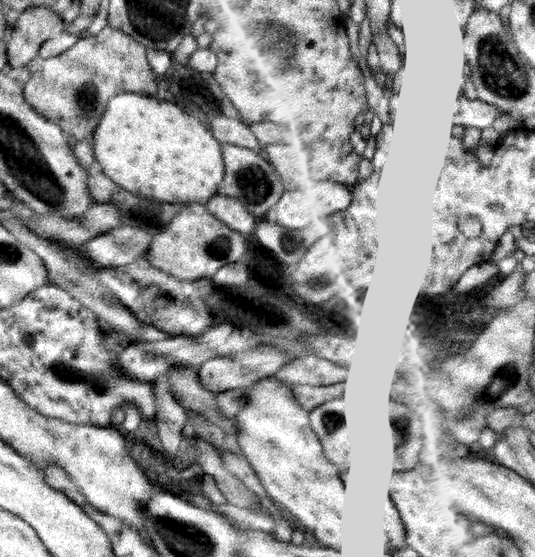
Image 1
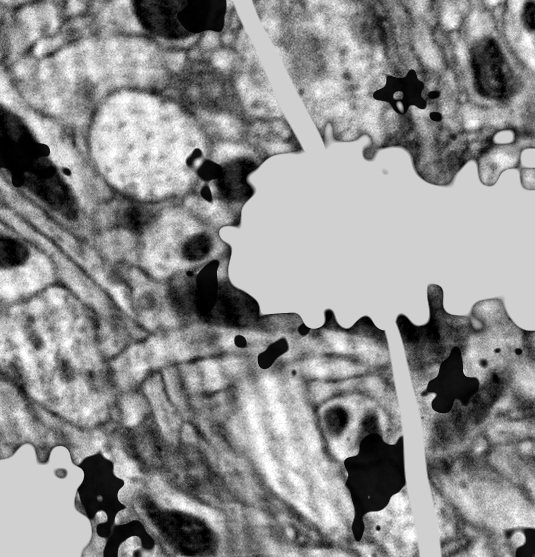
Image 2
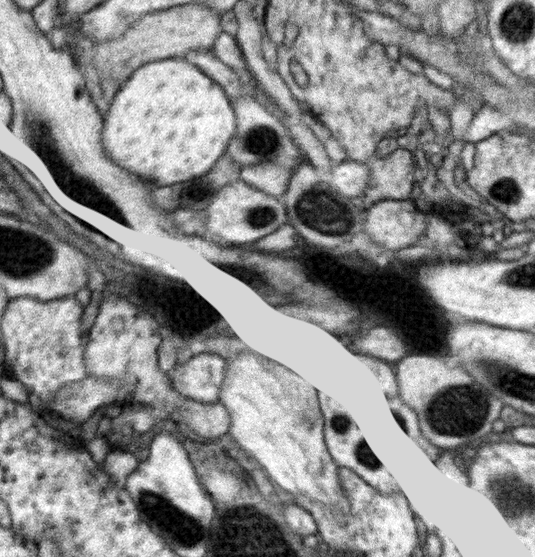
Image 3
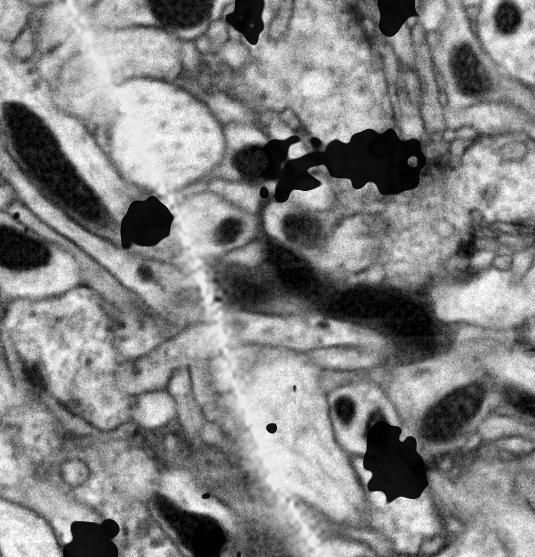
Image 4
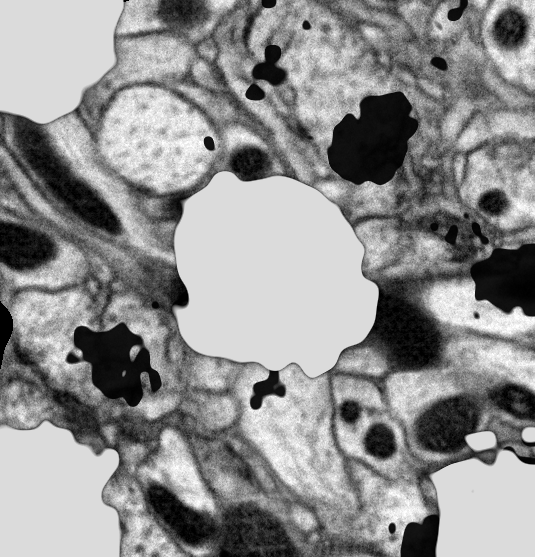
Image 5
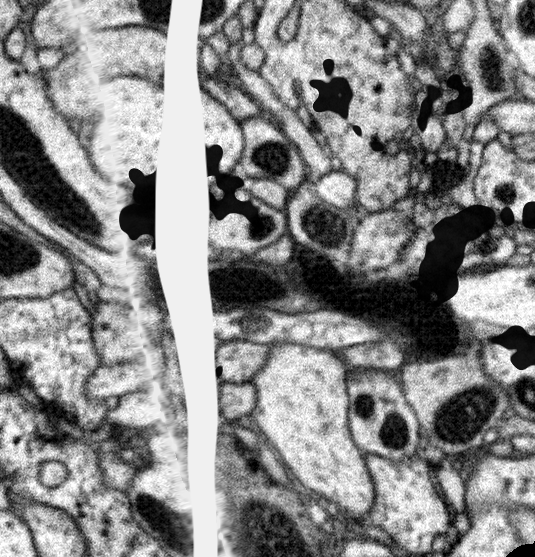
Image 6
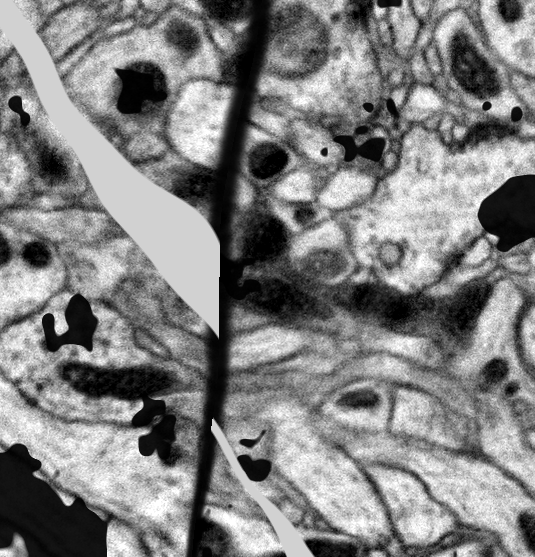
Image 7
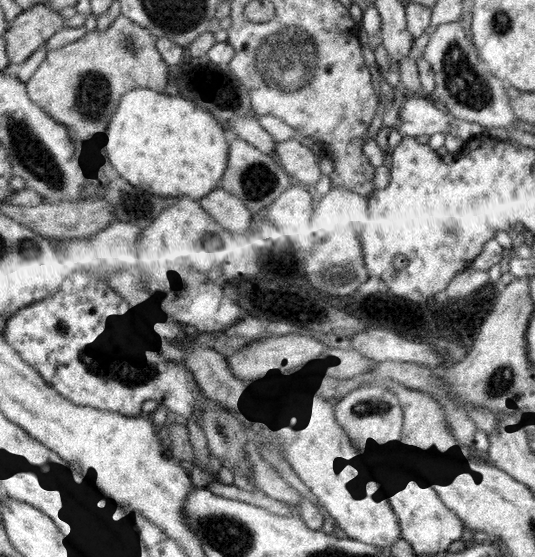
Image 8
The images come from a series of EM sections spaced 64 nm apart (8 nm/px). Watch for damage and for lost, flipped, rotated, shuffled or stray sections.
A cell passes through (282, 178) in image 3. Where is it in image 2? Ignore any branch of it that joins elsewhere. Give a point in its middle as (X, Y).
(209, 209)

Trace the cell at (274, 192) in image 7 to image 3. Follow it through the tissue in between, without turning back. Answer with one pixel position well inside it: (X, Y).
(351, 179)

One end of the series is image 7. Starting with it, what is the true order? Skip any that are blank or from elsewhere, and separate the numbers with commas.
7, 8, 1, 2, 4, 6, 5, 3

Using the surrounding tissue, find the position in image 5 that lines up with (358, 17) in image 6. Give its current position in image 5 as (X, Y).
(350, 25)

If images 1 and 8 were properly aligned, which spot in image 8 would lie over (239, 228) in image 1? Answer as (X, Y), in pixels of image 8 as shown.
(236, 223)

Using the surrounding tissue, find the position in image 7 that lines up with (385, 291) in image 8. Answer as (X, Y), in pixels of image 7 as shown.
(376, 282)

